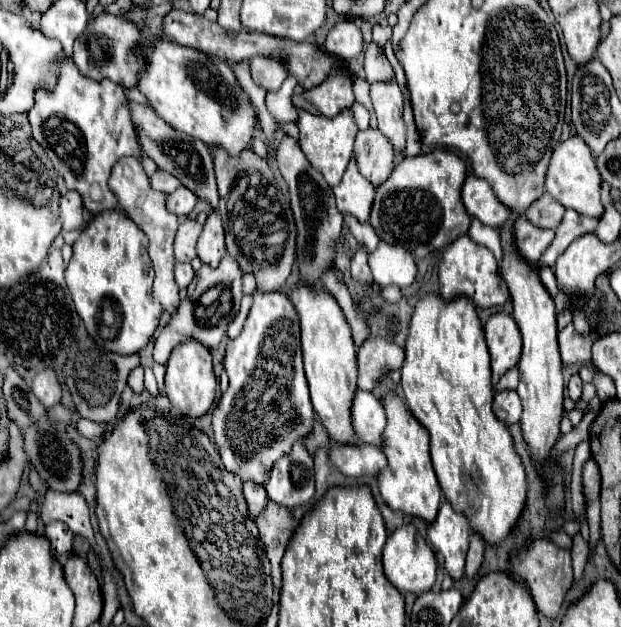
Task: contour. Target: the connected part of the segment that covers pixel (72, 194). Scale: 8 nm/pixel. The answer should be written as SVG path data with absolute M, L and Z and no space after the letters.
M68 190L60 198L60 218L64 230L80 230L84 226L84 206L80 194L76 190Z

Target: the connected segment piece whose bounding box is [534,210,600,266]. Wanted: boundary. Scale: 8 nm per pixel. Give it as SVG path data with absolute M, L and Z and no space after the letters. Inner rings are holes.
M566 210L558 230L556 230L556 240L552 242L552 246L546 250L546 254L542 256L540 264L534 264L534 266L554 266L556 258L566 250L566 246L586 234L586 232L594 232L596 226L598 226L600 218L588 218L588 216L582 216L582 214L576 214L574 210Z

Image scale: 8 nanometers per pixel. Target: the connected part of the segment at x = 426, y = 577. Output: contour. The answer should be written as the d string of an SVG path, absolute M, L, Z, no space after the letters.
M404 524L396 528L384 546L384 574L402 594L422 594L428 592L436 582L436 556L430 544L418 534L414 524Z

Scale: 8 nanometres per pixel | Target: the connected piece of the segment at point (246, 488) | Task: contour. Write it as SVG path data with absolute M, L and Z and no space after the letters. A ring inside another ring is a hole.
M244 482L242 492L244 492L250 514L260 514L260 510L266 506L266 500L268 500L264 486L260 486L258 482Z

